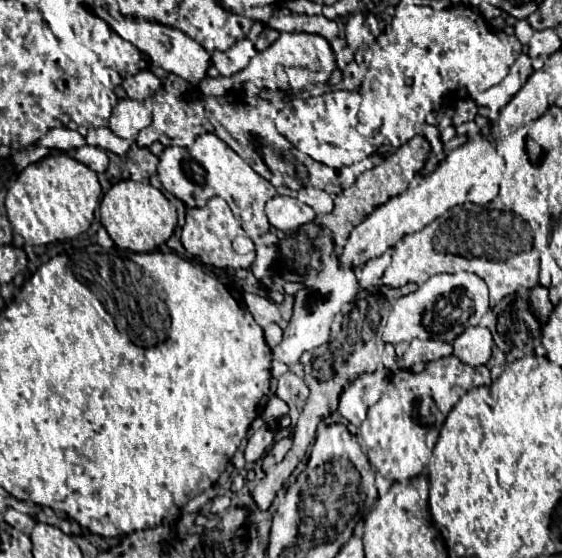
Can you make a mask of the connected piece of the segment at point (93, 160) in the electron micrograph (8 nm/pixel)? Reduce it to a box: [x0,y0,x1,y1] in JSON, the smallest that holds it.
[74,145,108,173]

